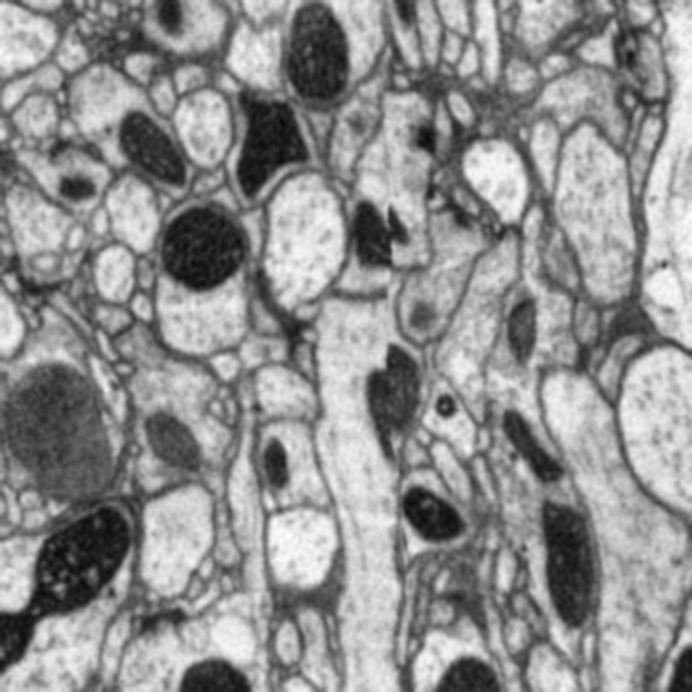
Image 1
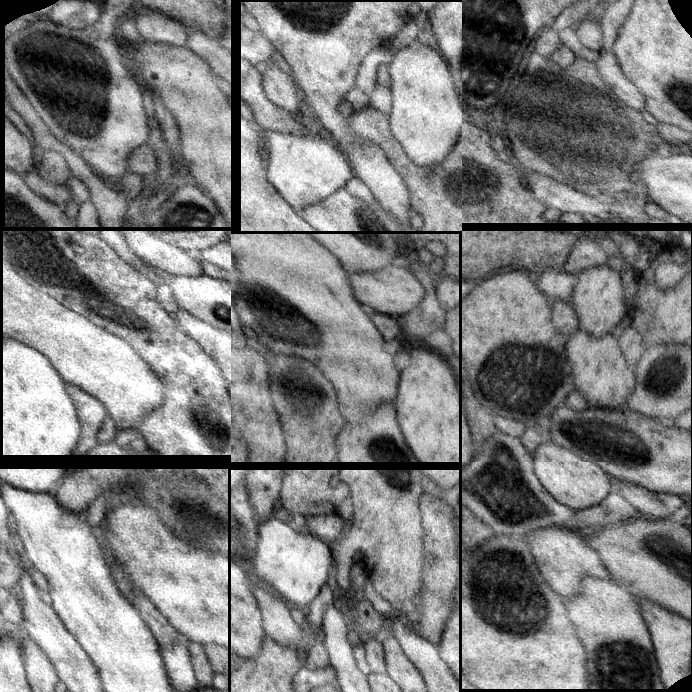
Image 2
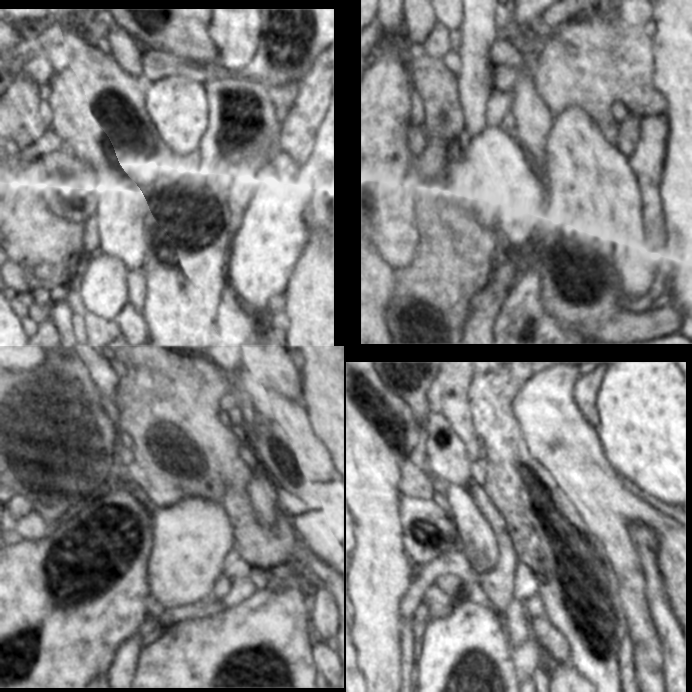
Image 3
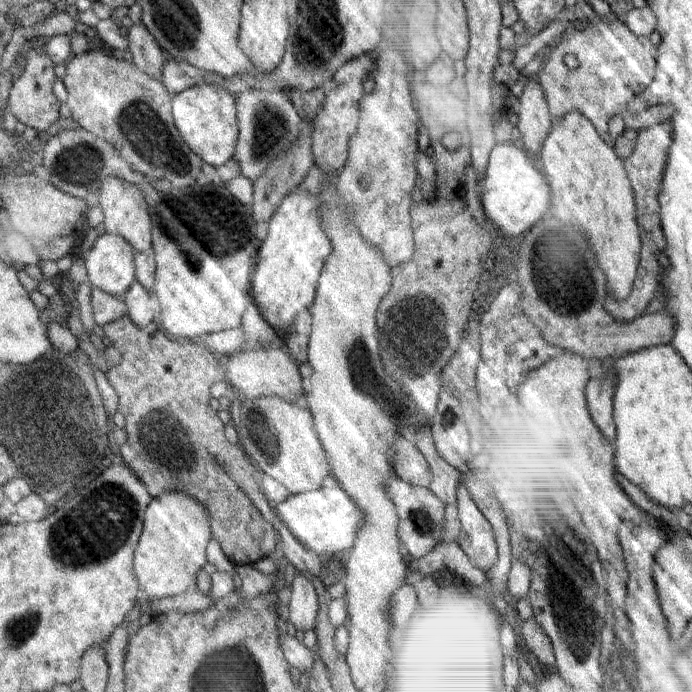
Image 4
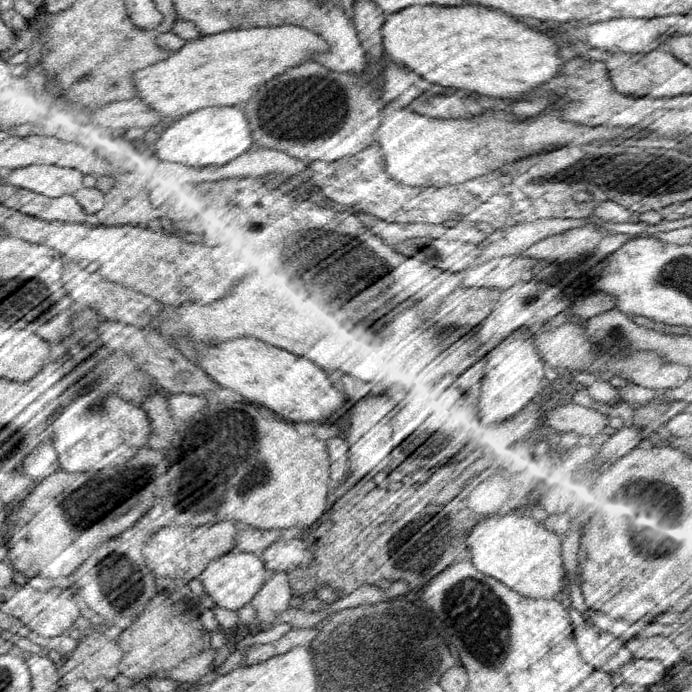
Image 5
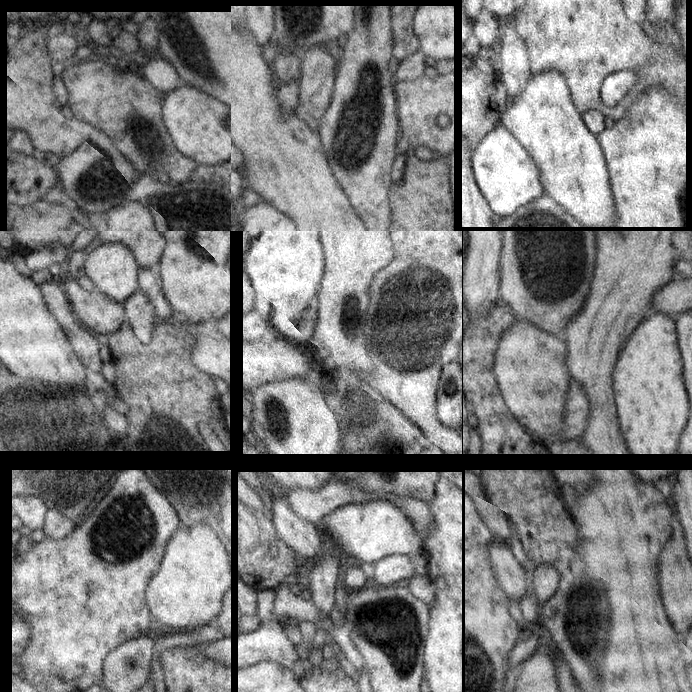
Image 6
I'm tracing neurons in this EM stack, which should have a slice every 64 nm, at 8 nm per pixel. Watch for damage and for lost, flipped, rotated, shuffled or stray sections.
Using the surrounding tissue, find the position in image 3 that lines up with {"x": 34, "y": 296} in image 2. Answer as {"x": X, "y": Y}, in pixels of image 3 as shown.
{"x": 596, "y": 523}

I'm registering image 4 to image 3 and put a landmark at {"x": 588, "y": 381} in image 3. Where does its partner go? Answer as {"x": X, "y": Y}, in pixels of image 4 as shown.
{"x": 602, "y": 383}

